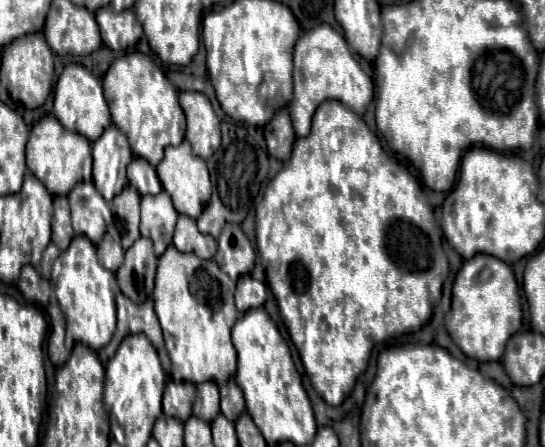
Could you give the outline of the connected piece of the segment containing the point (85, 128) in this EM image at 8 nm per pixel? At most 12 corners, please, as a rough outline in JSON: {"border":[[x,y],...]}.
{"border":[[67,64],[55,84],[57,120],[91,142],[111,124],[101,82]]}

